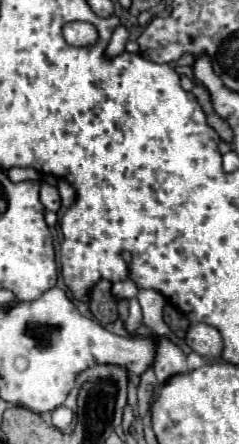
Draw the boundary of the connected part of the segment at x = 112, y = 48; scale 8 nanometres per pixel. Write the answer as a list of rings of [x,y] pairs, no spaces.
[[[119,25],[119,27],[113,31],[113,37],[111,37],[109,45],[107,45],[105,55],[107,55],[107,57],[115,57],[115,55],[123,53],[127,41],[129,41],[129,29],[127,29],[125,25]]]

